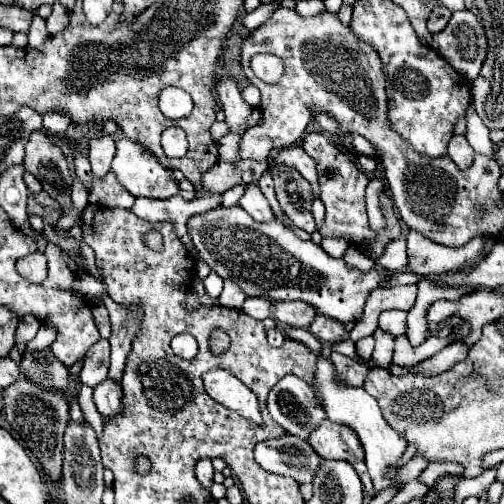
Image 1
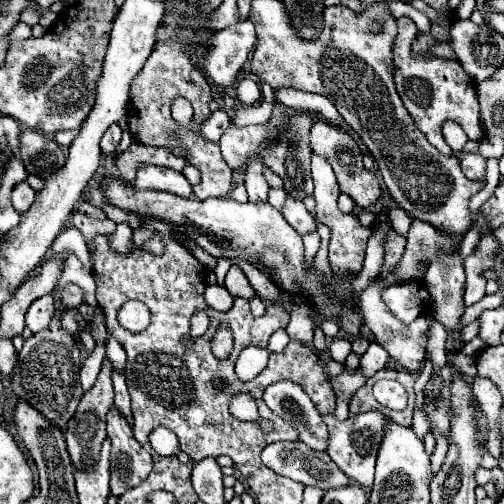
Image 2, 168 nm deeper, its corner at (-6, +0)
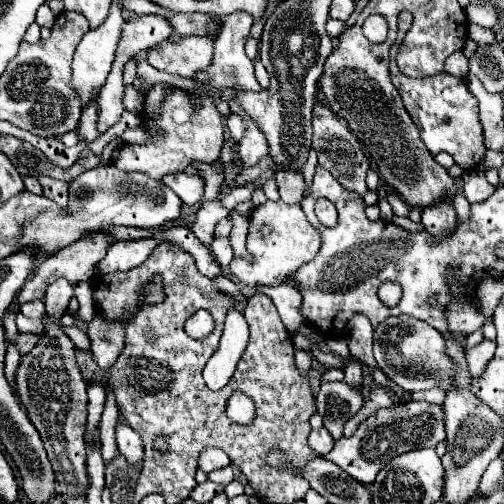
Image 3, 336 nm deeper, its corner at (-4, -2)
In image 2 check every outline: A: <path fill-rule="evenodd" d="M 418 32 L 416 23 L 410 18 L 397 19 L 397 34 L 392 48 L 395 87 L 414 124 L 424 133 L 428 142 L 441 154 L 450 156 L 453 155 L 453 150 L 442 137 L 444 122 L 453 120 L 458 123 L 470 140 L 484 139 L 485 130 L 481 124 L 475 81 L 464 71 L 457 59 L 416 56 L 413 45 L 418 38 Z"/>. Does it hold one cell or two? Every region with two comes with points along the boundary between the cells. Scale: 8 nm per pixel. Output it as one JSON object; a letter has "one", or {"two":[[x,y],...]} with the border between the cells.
{"A":"one"}

